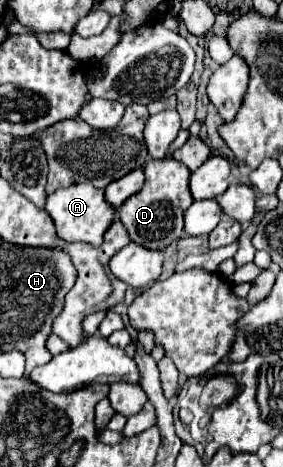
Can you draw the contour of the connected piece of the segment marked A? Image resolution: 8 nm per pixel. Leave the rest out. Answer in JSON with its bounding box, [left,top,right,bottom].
[46,183,114,245]

